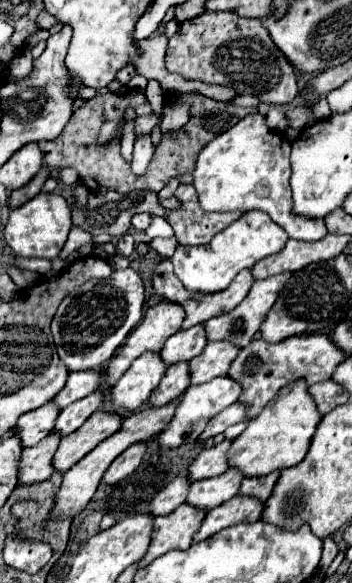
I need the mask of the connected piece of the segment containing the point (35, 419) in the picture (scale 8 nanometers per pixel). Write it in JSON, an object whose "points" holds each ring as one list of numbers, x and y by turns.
{"points":[[48,401,48,405,42,405,32,413,24,413,16,423,16,431,22,437,22,445,32,447,40,439,44,439,54,429,58,415,60,409,56,409,54,401]]}

